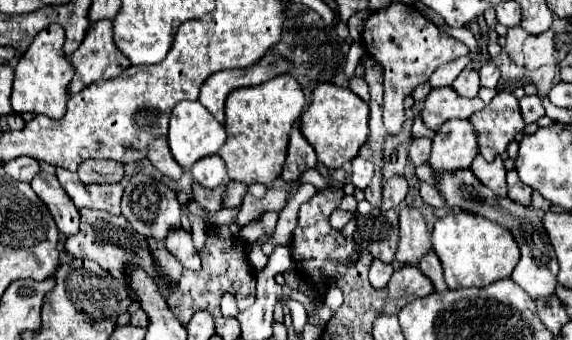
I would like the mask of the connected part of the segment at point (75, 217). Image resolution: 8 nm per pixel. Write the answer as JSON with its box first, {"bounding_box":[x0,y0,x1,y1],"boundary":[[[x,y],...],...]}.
{"bounding_box":[31,171,79,239],"boundary":[[[41,171],[33,181],[31,181],[33,191],[43,199],[43,203],[47,203],[63,239],[77,235],[79,233],[79,209],[75,207],[75,203],[69,199],[69,195],[65,193],[65,189],[59,185],[55,175],[49,175],[45,171]]]}

